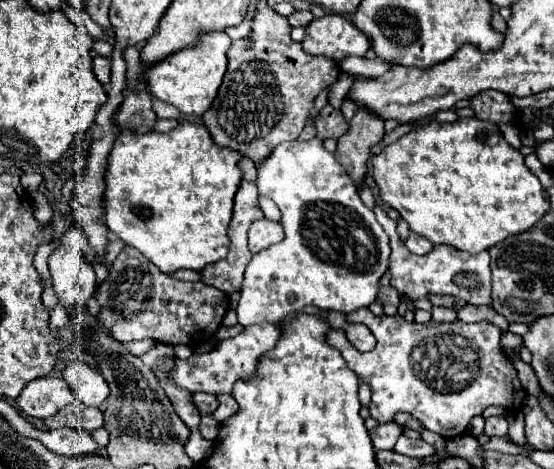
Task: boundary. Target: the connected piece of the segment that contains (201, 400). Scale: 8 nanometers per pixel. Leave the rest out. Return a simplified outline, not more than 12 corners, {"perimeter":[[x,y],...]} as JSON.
{"perimeter":[[193,394],[199,414],[215,412],[217,398],[211,394]]}

